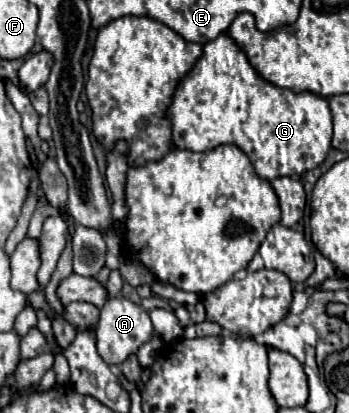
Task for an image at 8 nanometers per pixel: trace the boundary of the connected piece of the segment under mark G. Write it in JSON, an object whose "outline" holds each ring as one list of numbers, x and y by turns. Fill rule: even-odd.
{"outline":[[227,32,203,44,201,58,179,80,171,104,165,110,165,118,171,122,173,146,191,152,205,152,221,144,235,144,251,158,257,174,265,180,273,180,275,176,301,178,307,170,317,168,331,148,333,134,327,98,315,92,293,92,263,80,249,64,245,50]]}

